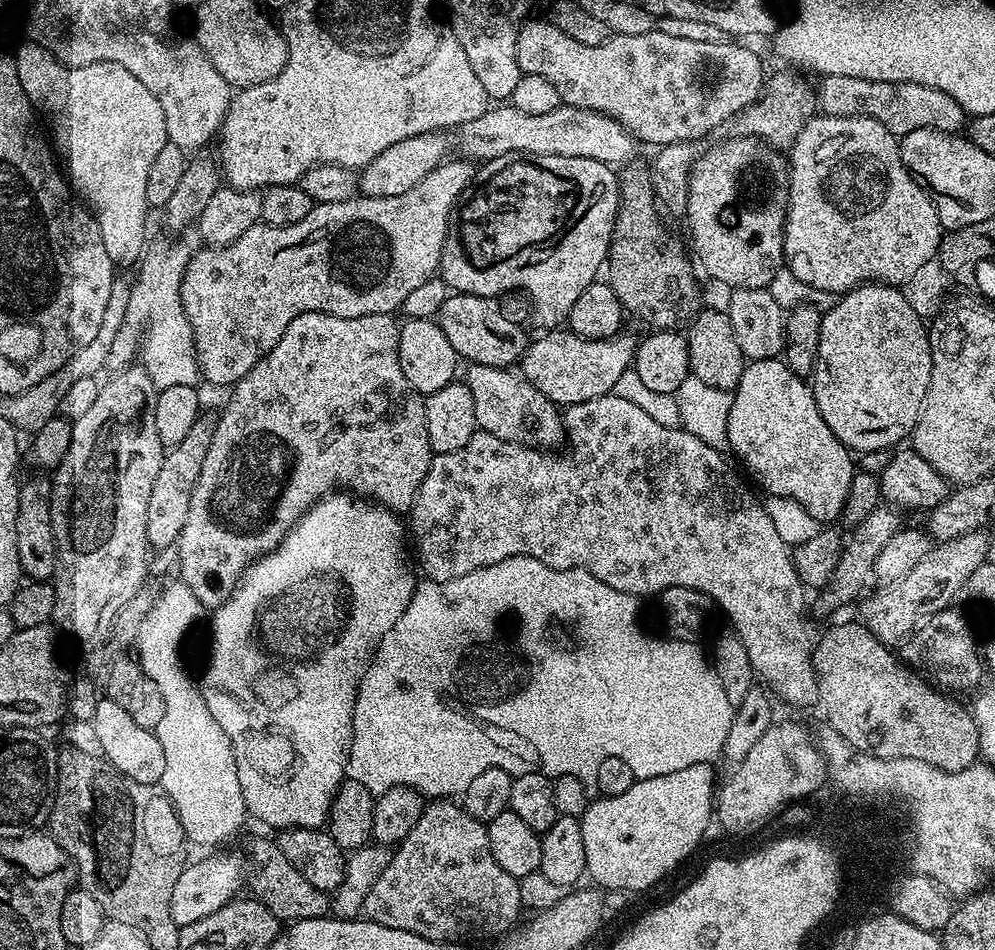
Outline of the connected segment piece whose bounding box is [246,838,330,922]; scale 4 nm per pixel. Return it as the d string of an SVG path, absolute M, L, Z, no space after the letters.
M275 839L256 840L252 844L252 860L250 856L250 875L246 880L247 887L252 887L251 895L255 899L261 900L282 922L295 922L297 920L309 920L319 916L327 916L330 912L329 893L318 890L318 886L310 886L306 878L300 873L299 868L295 868L282 854L282 850L277 846Z

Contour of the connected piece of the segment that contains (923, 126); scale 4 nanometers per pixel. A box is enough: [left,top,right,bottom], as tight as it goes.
[815,74,966,137]

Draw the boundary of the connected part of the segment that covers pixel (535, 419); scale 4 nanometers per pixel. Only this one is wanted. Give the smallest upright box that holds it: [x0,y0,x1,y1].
[466,364,565,450]

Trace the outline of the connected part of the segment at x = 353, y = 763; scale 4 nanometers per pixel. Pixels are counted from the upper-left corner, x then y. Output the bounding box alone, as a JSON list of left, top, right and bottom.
[347,556,734,798]

